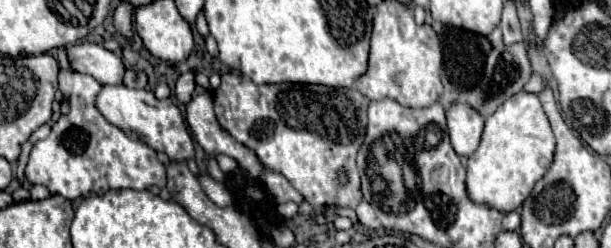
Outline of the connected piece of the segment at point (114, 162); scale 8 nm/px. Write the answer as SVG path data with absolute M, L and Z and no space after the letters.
M60 70L58 80L60 80L60 92L70 102L70 110L68 110L68 114L62 114L58 118L58 122L52 124L48 138L38 140L32 146L32 152L30 152L30 158L26 164L28 182L42 184L50 190L50 194L60 194L68 200L88 196L90 192L106 194L108 190L114 190L114 188L134 188L134 190L146 190L150 186L164 188L166 186L166 168L158 162L156 152L150 146L146 146L144 142L138 142L138 140L130 140L120 128L112 126L106 120L104 120L104 136L102 136L102 118L100 118L102 114L94 106L96 96L102 90L102 84L96 82L92 76L78 74L72 70Z

